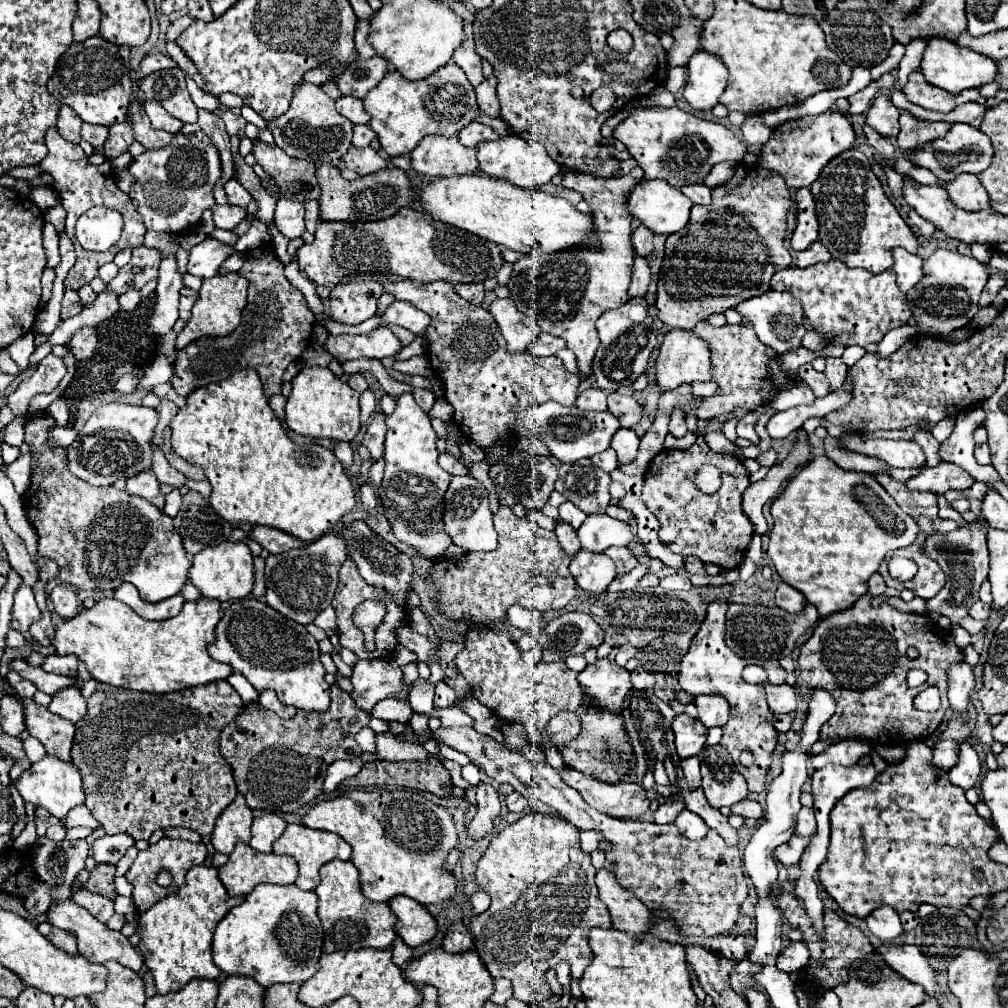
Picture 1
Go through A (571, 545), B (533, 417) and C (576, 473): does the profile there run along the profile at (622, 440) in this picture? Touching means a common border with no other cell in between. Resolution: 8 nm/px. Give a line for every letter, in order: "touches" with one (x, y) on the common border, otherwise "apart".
A: apart
B: touches (613, 435)
C: apart

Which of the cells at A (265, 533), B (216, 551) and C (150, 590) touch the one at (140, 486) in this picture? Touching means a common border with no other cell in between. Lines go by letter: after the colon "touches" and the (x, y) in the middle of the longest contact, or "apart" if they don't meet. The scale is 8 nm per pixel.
A: apart
B: apart
C: touches (143, 499)

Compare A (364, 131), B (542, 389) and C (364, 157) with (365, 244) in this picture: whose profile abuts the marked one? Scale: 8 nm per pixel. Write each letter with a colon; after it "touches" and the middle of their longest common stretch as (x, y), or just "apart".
A: apart
B: touches (429, 282)
C: apart

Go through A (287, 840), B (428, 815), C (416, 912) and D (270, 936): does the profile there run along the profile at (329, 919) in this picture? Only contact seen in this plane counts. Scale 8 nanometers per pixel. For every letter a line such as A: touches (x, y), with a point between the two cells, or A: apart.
A: touches (324, 864)
B: touches (361, 887)
C: touches (396, 918)
D: touches (321, 921)

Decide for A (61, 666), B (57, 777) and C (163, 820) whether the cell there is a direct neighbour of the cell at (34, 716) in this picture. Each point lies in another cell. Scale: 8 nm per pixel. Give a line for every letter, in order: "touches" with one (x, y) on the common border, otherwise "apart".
A: apart
B: touches (58, 757)
C: touches (73, 741)

